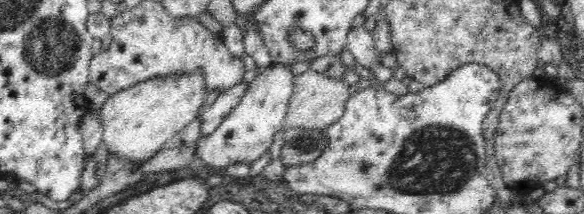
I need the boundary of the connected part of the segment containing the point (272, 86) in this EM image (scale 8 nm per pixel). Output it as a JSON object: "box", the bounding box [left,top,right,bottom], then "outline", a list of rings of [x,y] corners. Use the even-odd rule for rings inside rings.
{"box":[196,64,292,168],"outline":[[[272,64],[249,84],[241,102],[222,120],[213,134],[199,140],[196,156],[209,167],[227,168],[233,164],[251,166],[273,144],[277,132],[284,129],[284,118],[292,97],[292,78],[289,65]]]}

